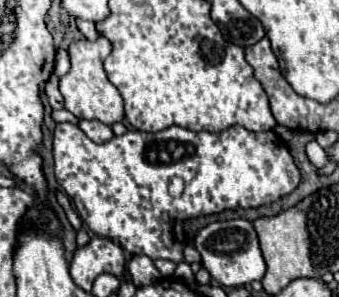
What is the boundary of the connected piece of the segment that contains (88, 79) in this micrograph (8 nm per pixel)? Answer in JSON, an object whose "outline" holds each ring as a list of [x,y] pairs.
{"outline":[[[98,38],[94,42],[80,40],[74,42],[68,50],[70,54],[70,72],[60,78],[60,92],[66,102],[66,110],[70,110],[78,120],[100,120],[106,126],[124,120],[124,104],[116,86],[110,84],[104,72],[104,60],[112,52],[112,44],[106,38]]]}

